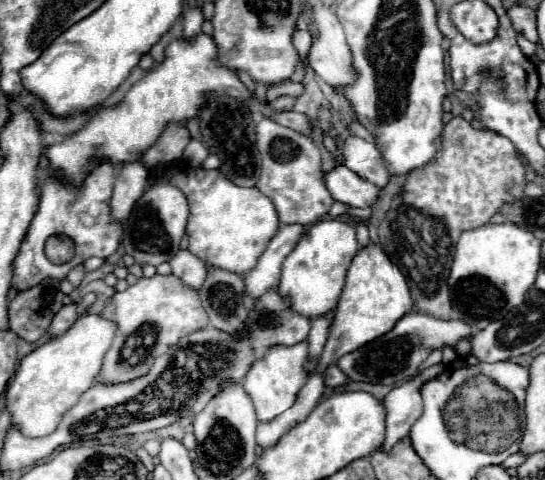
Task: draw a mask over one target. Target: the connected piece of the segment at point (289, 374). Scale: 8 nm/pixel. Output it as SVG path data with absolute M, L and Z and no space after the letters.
M299 342L295 346L283 346L283 344L271 346L267 354L251 366L251 370L243 380L243 388L251 396L257 418L261 422L269 422L293 406L297 392L307 382L307 372L303 370L305 364L307 364L307 342Z

